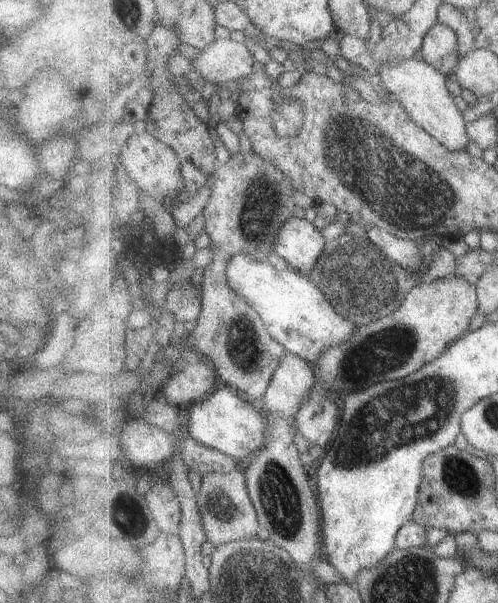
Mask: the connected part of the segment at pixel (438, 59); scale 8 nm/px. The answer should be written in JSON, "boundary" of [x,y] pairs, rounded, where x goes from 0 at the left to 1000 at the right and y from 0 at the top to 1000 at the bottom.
{"boundary":[[[882,36],[859,51],[843,83],[849,100],[896,126],[914,119],[924,103],[918,56],[902,43]]]}

